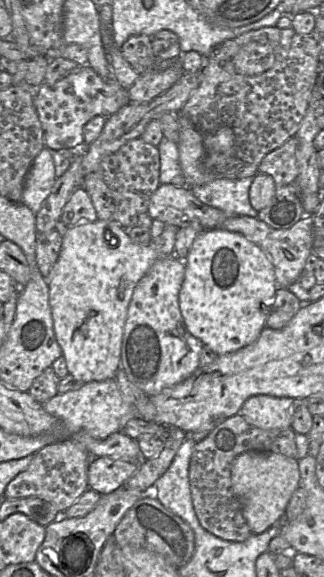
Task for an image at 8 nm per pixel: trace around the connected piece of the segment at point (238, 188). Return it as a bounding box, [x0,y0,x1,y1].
[189,177,258,218]

